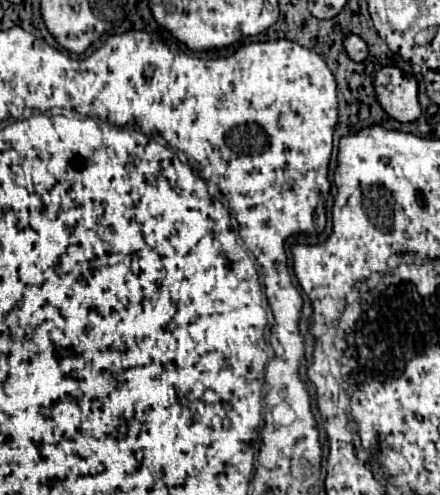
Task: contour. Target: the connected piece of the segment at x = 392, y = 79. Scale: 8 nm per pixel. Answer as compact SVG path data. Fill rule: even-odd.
M384 66L374 78L374 90L380 106L398 122L414 122L421 116L418 82L412 74L396 66Z

